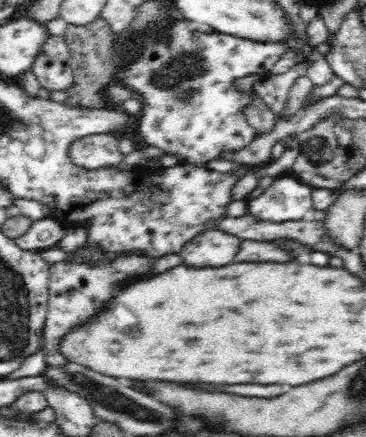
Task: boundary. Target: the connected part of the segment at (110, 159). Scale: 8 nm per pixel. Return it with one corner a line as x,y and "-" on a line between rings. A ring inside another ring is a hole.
98,133
76,140
70,148
70,157
78,166
88,170
117,166
125,154
118,147
119,137
112,133

